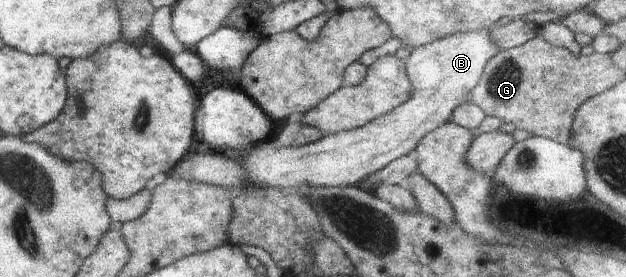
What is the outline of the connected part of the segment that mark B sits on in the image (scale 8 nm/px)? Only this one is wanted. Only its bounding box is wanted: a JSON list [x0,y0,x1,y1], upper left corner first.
[240,29,498,193]

